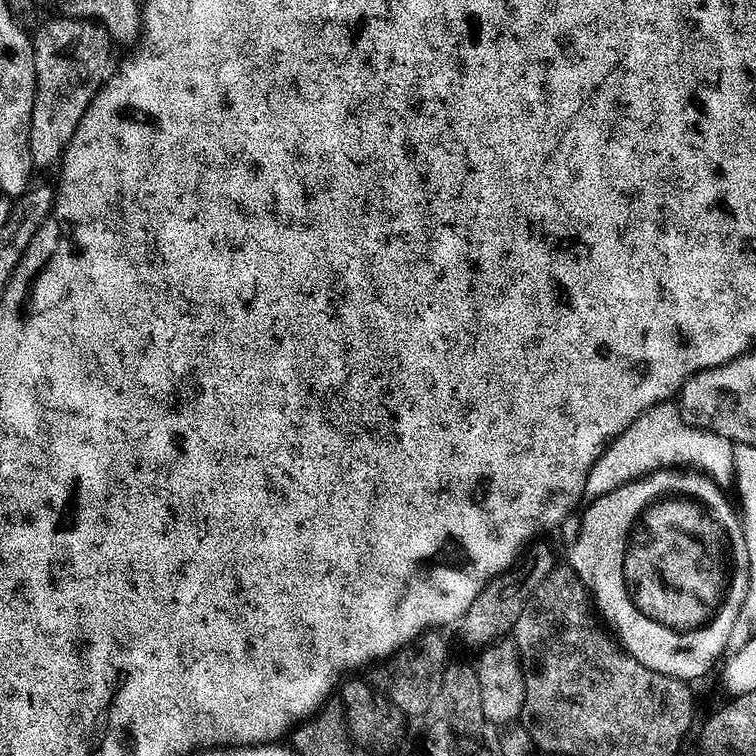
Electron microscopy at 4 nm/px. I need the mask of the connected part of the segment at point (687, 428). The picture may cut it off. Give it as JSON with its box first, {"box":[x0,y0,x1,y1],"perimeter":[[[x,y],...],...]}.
{"box":[584,403,734,498],"perimeter":[[[675,403],[656,404],[643,412],[622,434],[612,439],[607,450],[588,472],[584,495],[588,498],[605,496],[628,484],[640,480],[651,472],[659,472],[671,466],[689,466],[710,477],[715,484],[731,485],[734,480],[733,443],[717,432],[709,432],[703,426],[689,424]]]}

